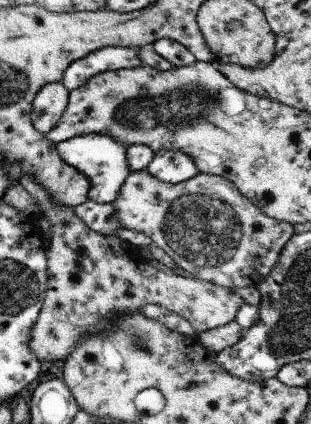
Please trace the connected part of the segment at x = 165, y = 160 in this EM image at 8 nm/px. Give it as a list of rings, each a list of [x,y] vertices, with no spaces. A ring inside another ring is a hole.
[[[178,149],[155,152],[146,169],[152,177],[174,185],[194,177],[199,172],[192,157]]]

